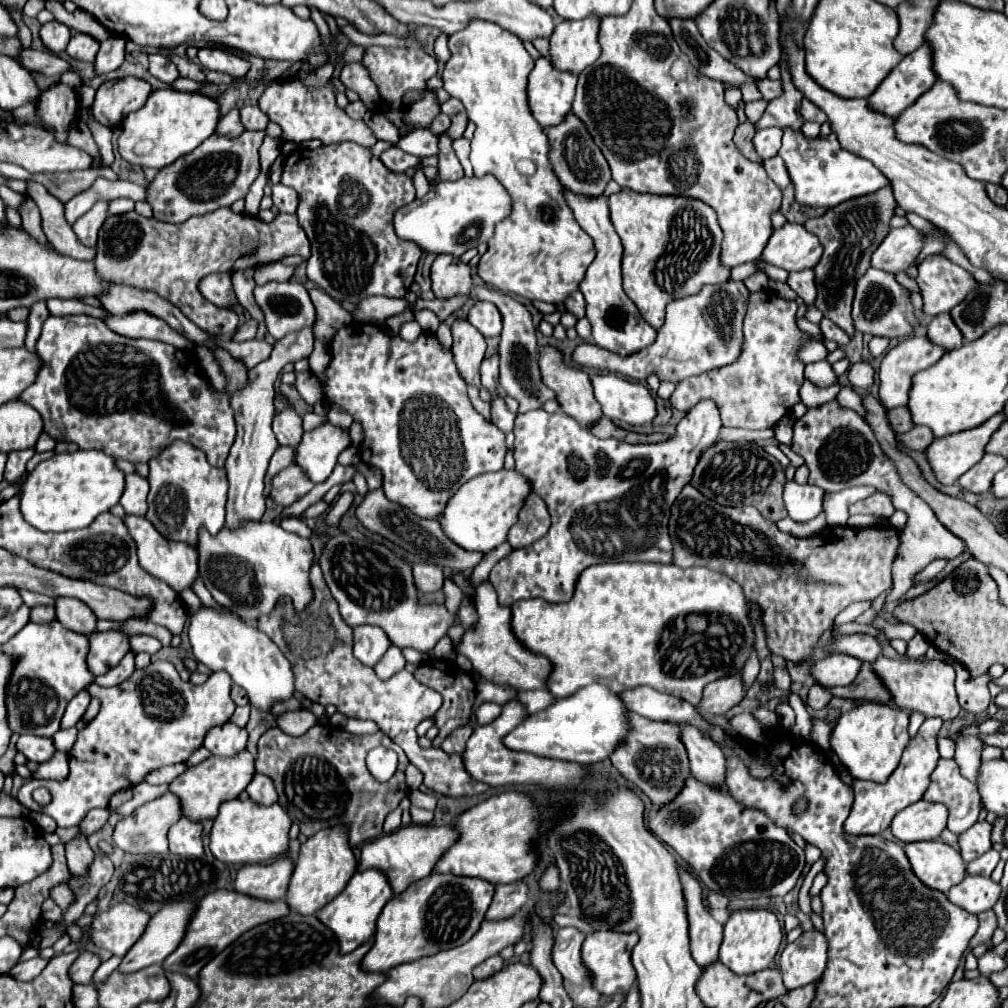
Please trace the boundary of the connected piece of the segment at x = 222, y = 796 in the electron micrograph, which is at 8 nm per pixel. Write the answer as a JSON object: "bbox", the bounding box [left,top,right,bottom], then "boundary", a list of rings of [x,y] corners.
{"bbox":[169,748,255,820],"boundary":[[[245,748],[237,756],[231,756],[231,758],[227,758],[227,756],[209,756],[201,764],[187,768],[181,776],[177,776],[171,782],[169,790],[181,798],[183,814],[187,818],[205,820],[205,818],[215,818],[215,814],[219,812],[219,806],[225,800],[237,798],[249,786],[253,776],[255,776],[255,756]]]}

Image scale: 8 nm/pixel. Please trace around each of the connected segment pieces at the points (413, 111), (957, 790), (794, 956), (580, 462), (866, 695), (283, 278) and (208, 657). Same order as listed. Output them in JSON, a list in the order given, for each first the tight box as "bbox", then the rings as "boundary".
[{"bbox":[405,90,441,128],"boundary":[[[427,90],[425,98],[415,102],[405,115],[405,123],[416,128],[429,128],[433,119],[441,112],[441,105],[437,102],[435,92]]]},{"bbox":[923,760,981,834],"boundary":[[[939,760],[923,800],[941,802],[949,808],[947,828],[953,834],[961,834],[971,828],[977,822],[981,808],[981,798],[975,784],[959,774],[955,760]]]},{"bbox":[779,930,827,990],"boundary":[[[819,930],[803,932],[793,944],[785,946],[785,950],[781,952],[781,958],[779,958],[779,966],[781,966],[781,974],[783,974],[783,984],[787,990],[815,982],[819,978],[819,974],[823,974],[823,970],[827,968],[827,938],[825,938],[825,934]]]},{"bbox":[489,400,721,606],"boundary":[[[703,400],[697,406],[693,406],[687,412],[687,416],[679,420],[679,424],[675,428],[675,436],[669,438],[669,440],[665,440],[665,442],[659,442],[659,444],[627,444],[627,442],[621,442],[621,440],[615,440],[615,438],[599,440],[589,430],[585,430],[579,422],[575,422],[571,416],[567,416],[563,412],[549,414],[545,410],[535,410],[535,412],[527,412],[527,414],[517,414],[515,428],[513,428],[513,434],[515,434],[515,450],[513,450],[515,472],[519,472],[521,476],[525,476],[529,480],[529,484],[531,484],[531,492],[535,492],[537,496],[541,496],[543,502],[547,504],[547,510],[551,514],[551,528],[549,528],[549,532],[541,540],[533,542],[531,546],[525,546],[525,548],[509,552],[501,562],[495,564],[495,568],[489,574],[489,580],[491,580],[491,584],[495,586],[495,590],[499,594],[499,602],[503,606],[511,606],[513,602],[523,600],[523,598],[539,598],[539,594],[541,594],[543,600],[547,600],[551,604],[569,602],[571,596],[573,596],[573,588],[575,588],[575,582],[577,582],[579,574],[587,566],[591,566],[591,564],[601,564],[601,562],[657,562],[657,564],[671,564],[673,562],[673,544],[671,544],[669,530],[667,530],[669,508],[675,502],[679,490],[685,484],[689,484],[689,480],[693,476],[693,468],[695,468],[701,452],[707,450],[709,446],[713,446],[719,440],[719,430],[721,430],[719,410],[717,410],[717,406],[711,400]]]},{"bbox":[849,662,891,702],"boundary":[[[865,662],[855,682],[849,686],[849,698],[855,700],[869,700],[869,702],[887,702],[891,700],[887,688],[879,684],[879,678],[871,670],[871,664]]]},{"bbox":[255,262,295,284],"boundary":[[[275,262],[275,264],[265,264],[261,268],[255,268],[255,282],[257,284],[267,284],[271,280],[277,280],[277,282],[287,282],[291,276],[293,276],[295,268],[293,266],[283,266],[281,262]]]},{"bbox":[189,606,295,710],"boundary":[[[201,606],[199,610],[191,612],[189,640],[193,656],[209,670],[227,672],[231,680],[247,692],[251,706],[259,710],[271,710],[273,702],[293,696],[295,678],[291,674],[289,660],[275,646],[275,642],[271,642],[261,630],[251,626],[247,620],[239,618],[233,610]]]}]

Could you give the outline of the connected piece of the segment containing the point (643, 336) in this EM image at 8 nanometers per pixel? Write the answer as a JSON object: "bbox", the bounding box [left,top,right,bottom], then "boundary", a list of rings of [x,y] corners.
{"bbox":[565,190,657,356],"boundary":[[[569,190],[565,192],[565,198],[575,214],[575,220],[591,236],[593,246],[595,246],[595,260],[589,264],[585,278],[579,284],[579,290],[587,302],[587,318],[593,326],[593,342],[599,348],[609,350],[619,356],[629,356],[629,354],[635,354],[635,352],[651,346],[655,342],[657,332],[651,326],[647,326],[647,322],[641,320],[635,304],[627,298],[627,294],[621,288],[623,246],[611,226],[607,200],[595,198],[595,202],[585,202],[587,198],[575,198],[575,194],[571,194]]]}

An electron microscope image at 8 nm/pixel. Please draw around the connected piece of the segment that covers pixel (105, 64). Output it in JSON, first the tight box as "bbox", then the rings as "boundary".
{"bbox":[95,36,125,74],"boundary":[[[111,36],[101,44],[101,50],[95,58],[95,74],[107,74],[117,70],[123,64],[125,56],[125,38]]]}

